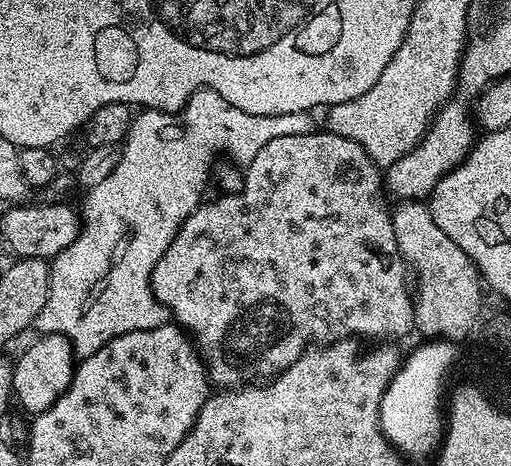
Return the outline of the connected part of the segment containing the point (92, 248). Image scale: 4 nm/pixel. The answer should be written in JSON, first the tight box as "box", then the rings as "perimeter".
{"box":[36,88,315,358],"perimeter":[[[210,88],[194,92],[192,98],[178,112],[155,112],[142,110],[131,119],[130,129],[118,154],[118,165],[100,186],[85,193],[86,201],[80,207],[82,232],[59,256],[49,261],[50,293],[44,310],[40,310],[36,321],[38,332],[64,335],[70,340],[75,357],[85,358],[96,354],[100,346],[112,342],[120,334],[136,330],[152,330],[167,323],[166,307],[150,289],[150,275],[156,262],[168,250],[172,238],[178,233],[183,220],[187,220],[198,205],[203,203],[202,191],[206,179],[211,178],[210,167],[218,152],[227,152],[233,163],[245,166],[276,138],[288,138],[288,134],[308,134],[315,131],[313,115],[310,112],[292,114],[264,114],[257,116],[244,110],[236,110],[232,102],[224,102],[220,94]]]}

